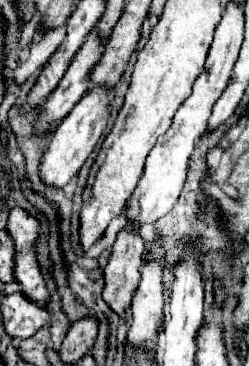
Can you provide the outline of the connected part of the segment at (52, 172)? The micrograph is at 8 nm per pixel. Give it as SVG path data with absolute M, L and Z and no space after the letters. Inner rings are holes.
M97 85L91 89L91 93L85 93L83 99L75 105L75 109L61 121L61 125L57 125L57 129L51 137L51 143L49 143L47 151L43 153L41 165L39 165L39 179L45 185L63 189L69 183L69 179L73 175L77 175L77 171L81 169L85 159L91 155L93 147L97 145L97 141L101 139L101 135L107 127L111 101L113 101L113 91L109 91L103 85Z

